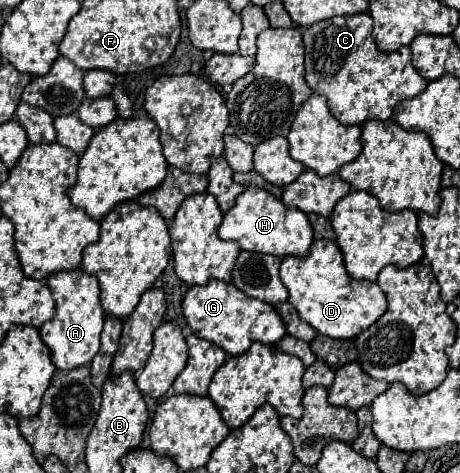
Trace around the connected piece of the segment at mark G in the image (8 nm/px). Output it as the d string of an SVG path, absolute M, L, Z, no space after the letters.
M210 280L206 286L192 286L182 302L182 314L192 334L210 340L212 344L226 350L230 356L238 356L250 348L254 340L262 344L276 344L286 334L284 322L274 306L254 300L238 290L232 282Z

